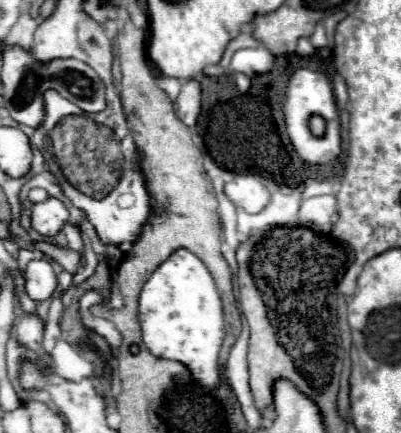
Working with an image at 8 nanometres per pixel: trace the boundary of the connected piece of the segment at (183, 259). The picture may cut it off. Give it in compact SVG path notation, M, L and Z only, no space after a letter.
M177 249L161 263L139 297L139 321L147 349L161 357L183 363L197 387L213 391L219 387L219 349L225 337L223 305L207 267L187 249Z

